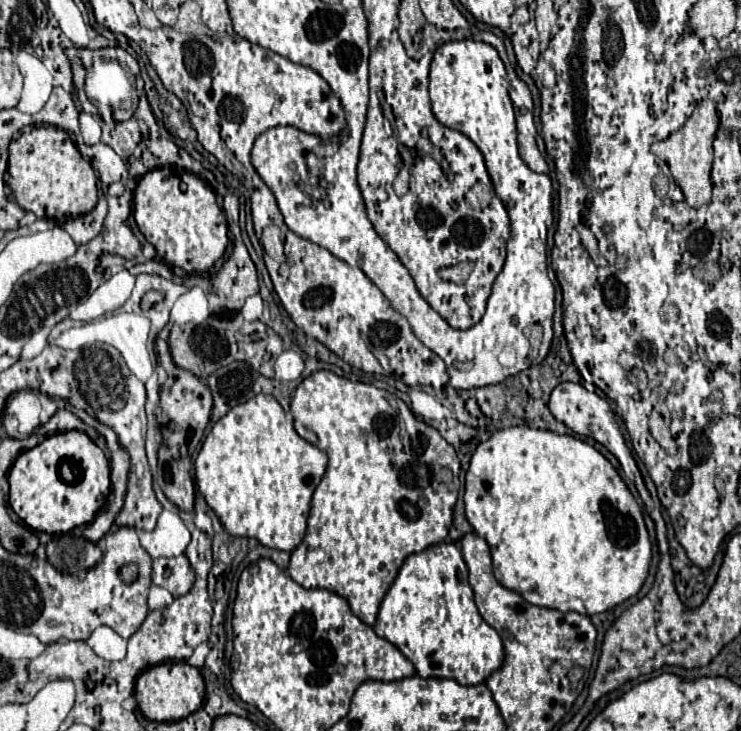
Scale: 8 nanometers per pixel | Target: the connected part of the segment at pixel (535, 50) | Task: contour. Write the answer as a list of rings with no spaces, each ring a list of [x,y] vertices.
[[[534,19],[525,25],[517,25],[513,23],[514,36],[511,42],[516,56],[516,61],[521,69],[531,74],[537,64],[538,54],[540,54],[538,32],[534,25]]]

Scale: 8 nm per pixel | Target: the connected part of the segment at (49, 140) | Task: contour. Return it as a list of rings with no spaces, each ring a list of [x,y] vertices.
[[[43,125],[37,129],[31,129],[23,133],[19,139],[13,139],[9,143],[9,179],[7,187],[11,189],[17,205],[25,211],[35,213],[39,219],[45,215],[49,219],[69,219],[75,215],[89,213],[97,205],[97,175],[87,159],[81,157],[73,141],[63,129],[53,129],[51,125]]]

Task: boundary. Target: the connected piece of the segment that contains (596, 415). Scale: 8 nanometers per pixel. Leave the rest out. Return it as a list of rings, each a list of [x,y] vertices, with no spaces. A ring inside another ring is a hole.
[[[559,383],[559,385],[553,389],[553,393],[551,393],[549,409],[551,409],[553,417],[555,417],[559,423],[567,425],[567,427],[573,429],[577,435],[591,437],[591,439],[595,439],[597,443],[605,445],[618,459],[621,468],[623,468],[622,471],[625,474],[629,474],[627,475],[629,478],[632,478],[639,492],[644,509],[649,510],[649,508],[654,508],[654,502],[645,487],[644,480],[632,452],[629,447],[625,445],[625,439],[623,439],[623,435],[621,435],[621,431],[619,431],[619,427],[617,427],[617,423],[615,423],[615,415],[613,415],[611,407],[607,405],[605,399],[601,399],[601,397],[595,395],[595,393],[589,393],[589,391],[587,391],[583,385],[579,385],[579,383]],[[636,476],[640,476],[642,480],[635,480]]]

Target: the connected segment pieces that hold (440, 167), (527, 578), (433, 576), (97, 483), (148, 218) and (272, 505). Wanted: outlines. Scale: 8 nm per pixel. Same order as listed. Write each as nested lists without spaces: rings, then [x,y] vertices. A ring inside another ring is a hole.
[[[369,105],[363,137],[361,141],[361,159],[359,157],[359,177],[357,183],[361,187],[361,195],[365,201],[365,209],[369,215],[369,221],[373,223],[377,235],[397,253],[399,261],[407,267],[409,275],[413,277],[421,297],[453,327],[453,329],[471,329],[477,325],[485,313],[485,303],[491,295],[491,285],[505,263],[505,243],[509,239],[509,217],[505,211],[505,205],[501,205],[501,199],[495,195],[491,177],[487,173],[483,153],[477,149],[477,145],[465,137],[459,131],[443,127],[443,133],[439,133],[437,139],[433,139],[433,145],[441,151],[443,159],[441,163],[431,159],[431,169],[421,169],[421,173],[411,173],[411,185],[413,185],[413,197],[397,197],[393,191],[393,182],[399,171],[399,151],[395,151],[395,137],[391,131],[389,121],[383,113],[379,113],[379,105]],[[459,261],[471,261],[473,271],[469,279],[461,285],[449,283],[453,287],[445,287],[445,281],[439,277],[441,267],[451,267]]]
[[[527,425],[509,427],[509,429],[501,429],[501,431],[493,433],[485,443],[479,443],[479,447],[475,449],[475,453],[471,457],[471,465],[465,475],[465,513],[467,513],[467,519],[473,525],[475,533],[479,537],[483,537],[491,547],[493,573],[495,573],[497,581],[503,587],[519,593],[531,605],[557,609],[563,613],[575,611],[579,615],[591,617],[591,615],[609,611],[609,609],[617,607],[619,603],[627,601],[629,597],[637,595],[647,579],[649,565],[651,565],[651,541],[649,541],[649,533],[647,533],[641,509],[639,509],[635,497],[631,495],[631,491],[627,489],[627,485],[623,483],[623,479],[619,477],[617,469],[597,449],[593,449],[589,443],[585,443],[581,439],[575,439],[569,435],[559,435],[553,431],[529,429]]]
[[[439,543],[405,559],[381,603],[373,629],[379,637],[391,641],[415,665],[419,677],[439,677],[453,679],[459,685],[479,685],[491,673],[499,671],[505,659],[501,637],[483,621],[473,603],[473,589],[467,581],[467,565],[455,543]]]
[[[77,431],[57,433],[47,437],[37,447],[21,453],[9,471],[9,505],[13,511],[35,531],[43,531],[49,535],[69,533],[79,525],[87,525],[95,519],[95,515],[105,507],[107,495],[111,493],[109,481],[109,461],[103,451],[85,435]]]
[[[155,169],[139,179],[133,213],[143,237],[157,249],[157,257],[187,273],[203,273],[223,257],[229,237],[227,219],[215,201],[213,189],[189,171]]]
[[[257,395],[253,401],[231,409],[225,417],[221,417],[221,421],[213,425],[195,461],[195,483],[207,505],[217,513],[223,527],[231,535],[249,539],[253,537],[265,547],[293,551],[305,537],[311,497],[325,471],[327,455],[297,435],[293,421],[287,419],[277,399],[271,395]]]

